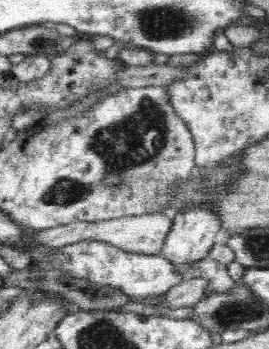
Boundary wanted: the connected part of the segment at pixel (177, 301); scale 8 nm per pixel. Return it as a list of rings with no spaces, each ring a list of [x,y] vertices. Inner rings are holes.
[[[189,276],[179,286],[174,286],[165,294],[166,302],[161,306],[172,308],[172,310],[193,307],[207,295],[206,287],[210,288],[210,286],[210,280],[206,278],[192,278]]]

